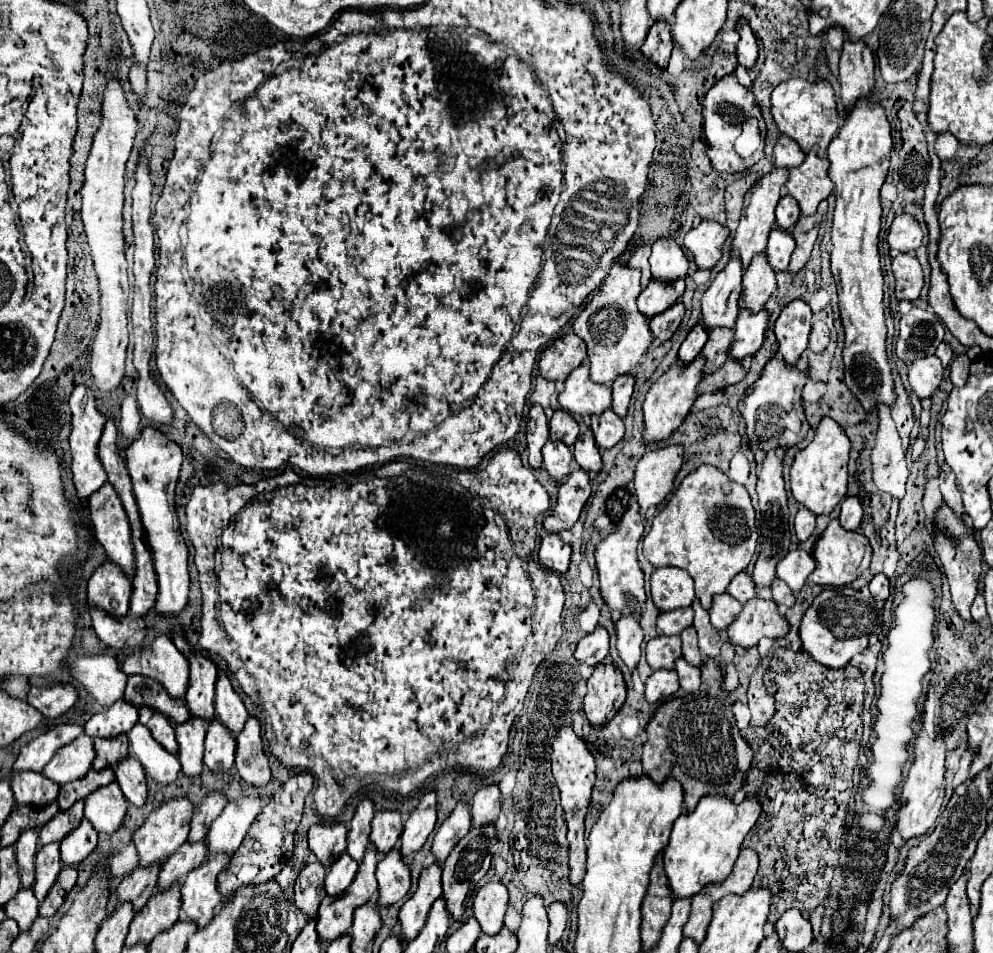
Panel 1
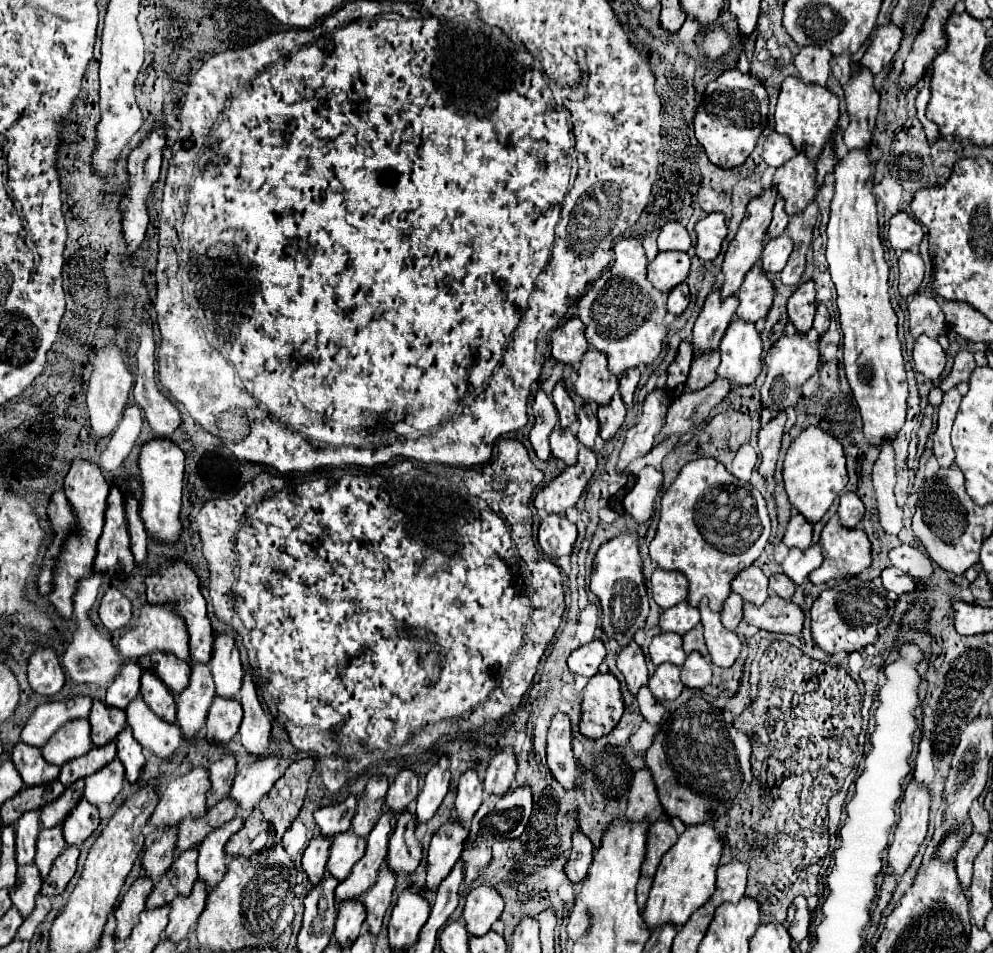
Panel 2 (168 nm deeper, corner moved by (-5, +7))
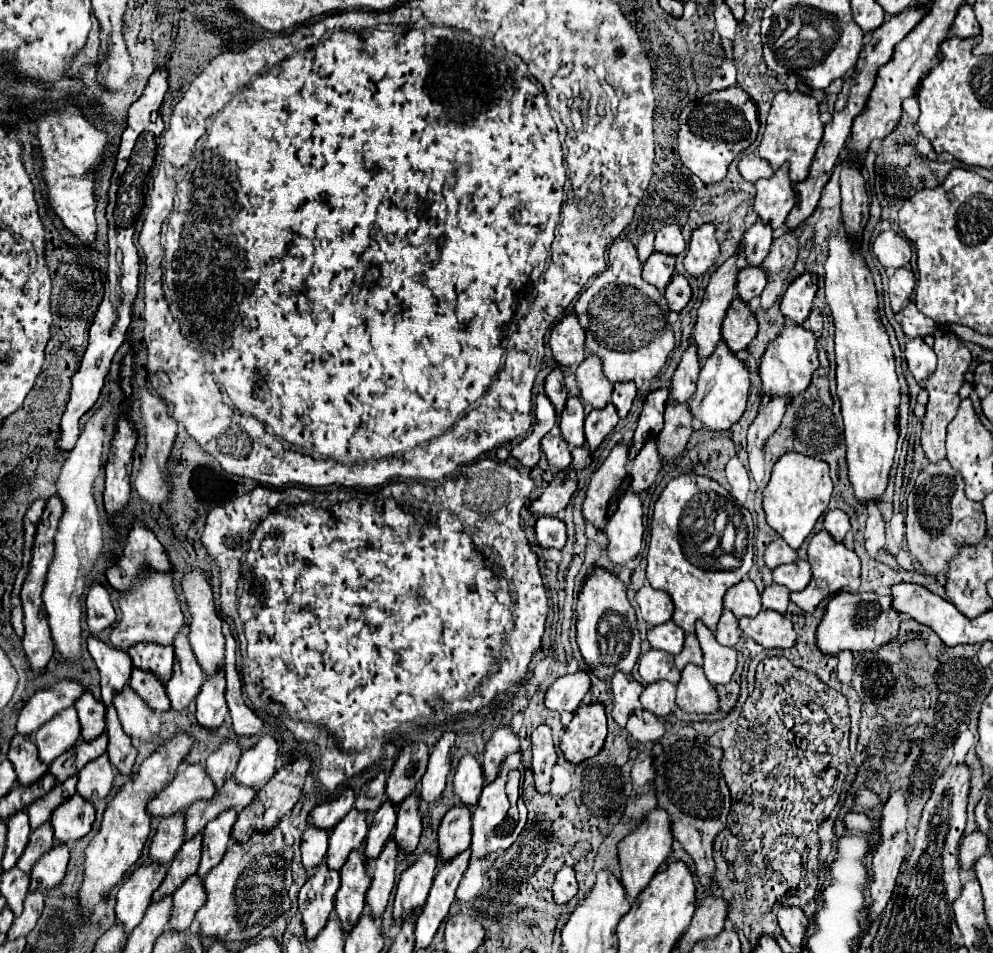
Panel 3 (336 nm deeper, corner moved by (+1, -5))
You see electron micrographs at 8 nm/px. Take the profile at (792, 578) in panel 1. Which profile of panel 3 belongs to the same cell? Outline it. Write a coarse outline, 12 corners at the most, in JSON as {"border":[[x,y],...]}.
{"border":[[807,560],[781,564],[773,582],[789,592],[805,590],[811,582]]}

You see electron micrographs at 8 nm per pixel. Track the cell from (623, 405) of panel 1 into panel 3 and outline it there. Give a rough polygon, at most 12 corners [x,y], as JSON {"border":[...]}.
{"border":[[635,384],[613,386],[611,402],[621,418],[627,416],[635,400]]}

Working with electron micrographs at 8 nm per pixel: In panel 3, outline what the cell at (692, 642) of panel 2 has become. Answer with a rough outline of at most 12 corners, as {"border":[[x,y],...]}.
{"border":[[695,632],[685,636],[681,654],[675,656],[675,666],[683,670],[693,662],[703,666],[699,640]]}

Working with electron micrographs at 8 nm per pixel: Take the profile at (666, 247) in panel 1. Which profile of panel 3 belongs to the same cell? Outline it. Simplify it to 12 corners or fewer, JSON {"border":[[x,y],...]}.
{"border":[[679,226],[661,228],[655,250],[671,256],[685,252]]}

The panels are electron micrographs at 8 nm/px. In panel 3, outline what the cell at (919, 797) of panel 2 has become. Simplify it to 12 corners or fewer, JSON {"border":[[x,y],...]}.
{"border":[[907,832],[873,856],[867,922],[883,914],[907,854]]}

